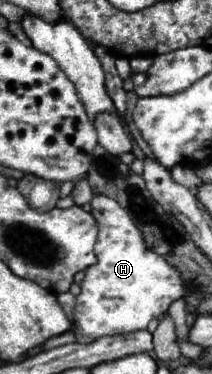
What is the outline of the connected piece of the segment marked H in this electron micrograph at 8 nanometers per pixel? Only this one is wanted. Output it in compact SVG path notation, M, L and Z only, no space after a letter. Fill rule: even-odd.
M100 194L92 198L90 206L100 228L94 246L98 260L84 270L80 294L76 296L74 334L78 342L146 330L150 320L160 318L174 300L188 294L180 272L174 270L162 256L146 248L140 230L136 230L130 214L116 200Z

